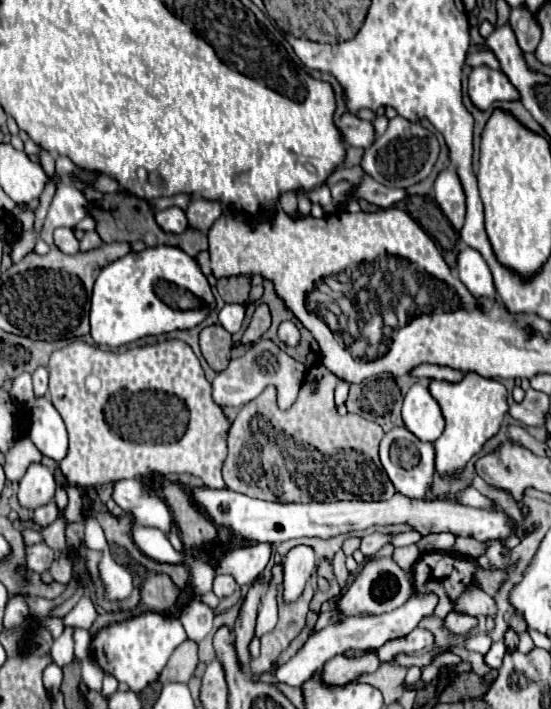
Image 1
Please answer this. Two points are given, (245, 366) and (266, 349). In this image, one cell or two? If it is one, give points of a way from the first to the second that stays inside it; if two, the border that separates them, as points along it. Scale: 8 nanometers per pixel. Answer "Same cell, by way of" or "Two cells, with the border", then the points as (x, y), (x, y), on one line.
Same cell, by way of (253, 353)

